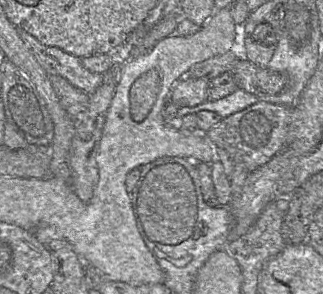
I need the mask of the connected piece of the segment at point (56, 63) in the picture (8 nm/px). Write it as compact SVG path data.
M17 28L17 32L26 48L31 51L48 75L59 75L89 95L102 84L104 75L92 73L84 68L79 58L57 47L41 44L23 29Z

